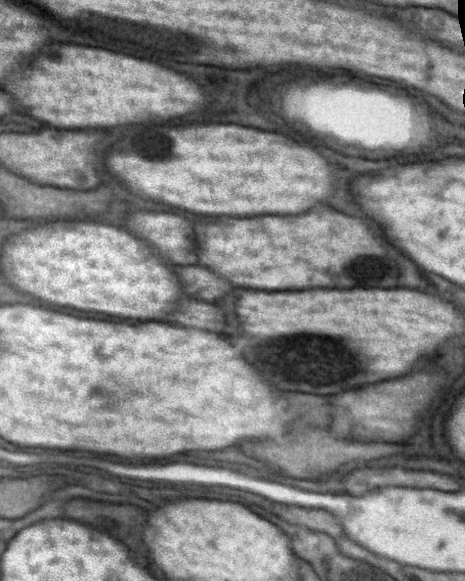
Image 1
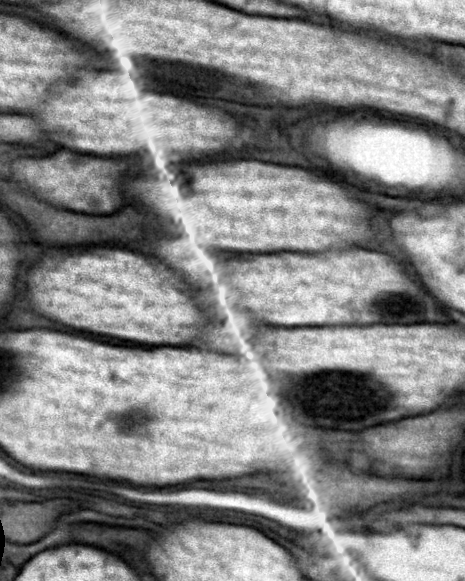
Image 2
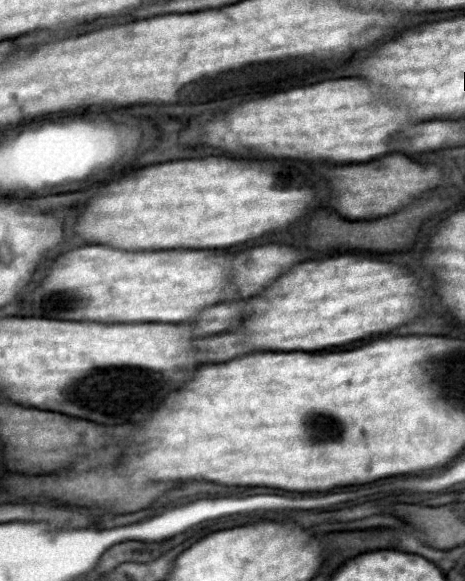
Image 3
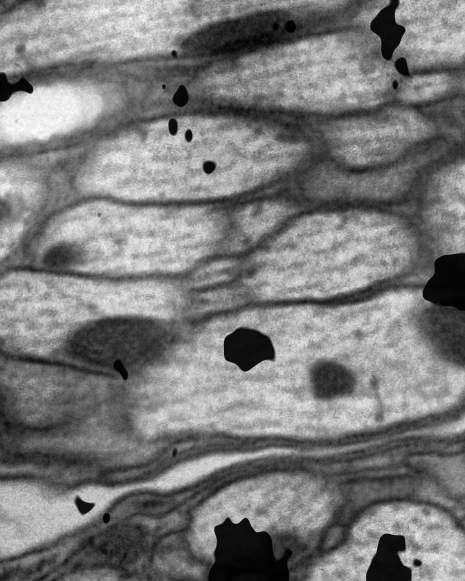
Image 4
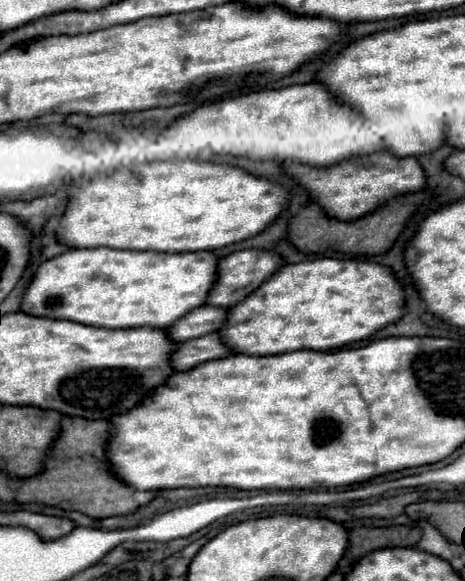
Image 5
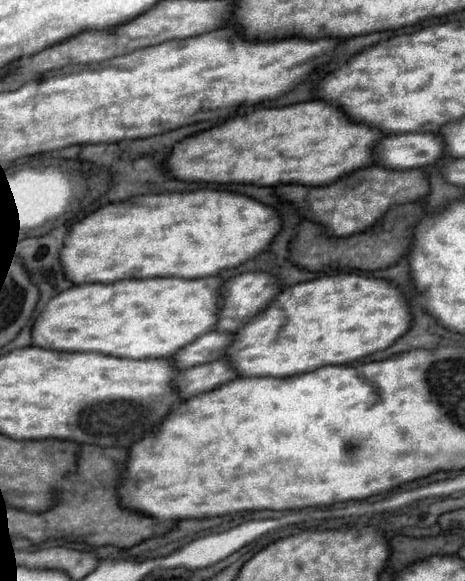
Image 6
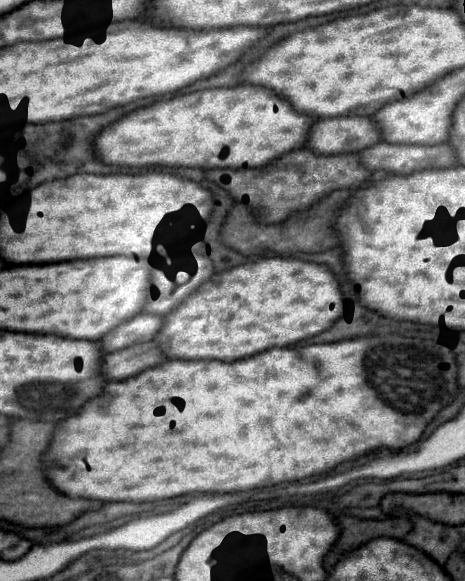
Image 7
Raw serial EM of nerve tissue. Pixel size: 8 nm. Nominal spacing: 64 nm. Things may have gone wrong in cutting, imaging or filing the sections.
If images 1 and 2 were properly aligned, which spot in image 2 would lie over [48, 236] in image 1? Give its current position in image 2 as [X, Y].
[64, 260]

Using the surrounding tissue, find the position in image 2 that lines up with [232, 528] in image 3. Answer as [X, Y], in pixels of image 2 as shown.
[230, 523]

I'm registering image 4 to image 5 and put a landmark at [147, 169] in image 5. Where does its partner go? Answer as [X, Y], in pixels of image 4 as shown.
[148, 125]

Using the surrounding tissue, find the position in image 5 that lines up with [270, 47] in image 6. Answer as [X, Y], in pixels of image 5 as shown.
[254, 30]

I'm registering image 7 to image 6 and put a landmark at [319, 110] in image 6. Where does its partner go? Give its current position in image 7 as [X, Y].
[267, 91]

